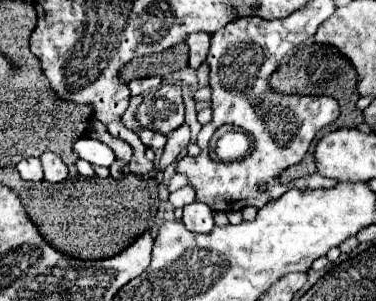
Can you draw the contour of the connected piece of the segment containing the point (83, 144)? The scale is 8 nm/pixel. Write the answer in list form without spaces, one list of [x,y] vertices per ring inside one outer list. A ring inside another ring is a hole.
[[[81,137],[75,141],[73,145],[75,153],[89,161],[91,165],[101,165],[101,167],[111,167],[111,163],[115,161],[115,153],[111,151],[111,147],[107,147],[105,143],[91,139],[91,137]]]

